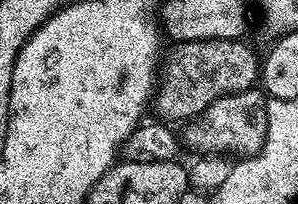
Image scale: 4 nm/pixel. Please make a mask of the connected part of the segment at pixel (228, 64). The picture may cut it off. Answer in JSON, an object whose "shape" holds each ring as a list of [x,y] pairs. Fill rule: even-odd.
{"shape":[[[195,39],[189,43],[180,41],[168,56],[163,56],[158,67],[158,86],[154,91],[154,111],[161,120],[184,119],[191,121],[199,117],[212,102],[230,94],[253,90],[262,75],[262,63],[247,47],[244,39]]]}

